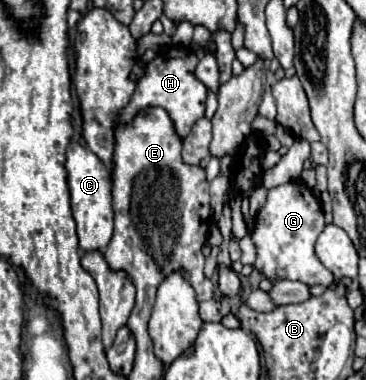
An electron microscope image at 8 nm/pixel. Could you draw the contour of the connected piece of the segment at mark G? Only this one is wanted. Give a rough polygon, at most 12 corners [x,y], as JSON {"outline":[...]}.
{"outline":[[301,182],[267,190],[251,240],[269,280],[329,286],[313,246],[319,200]]}

